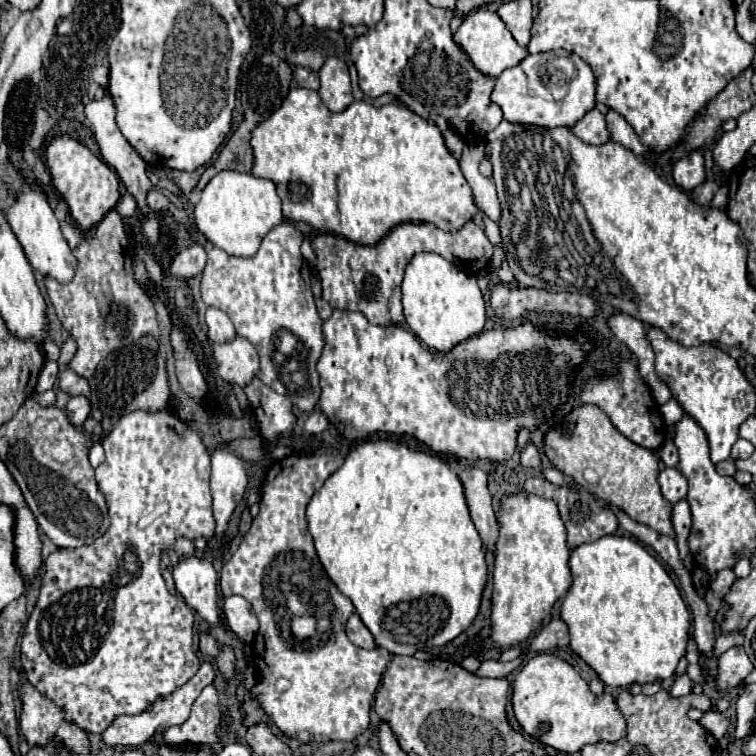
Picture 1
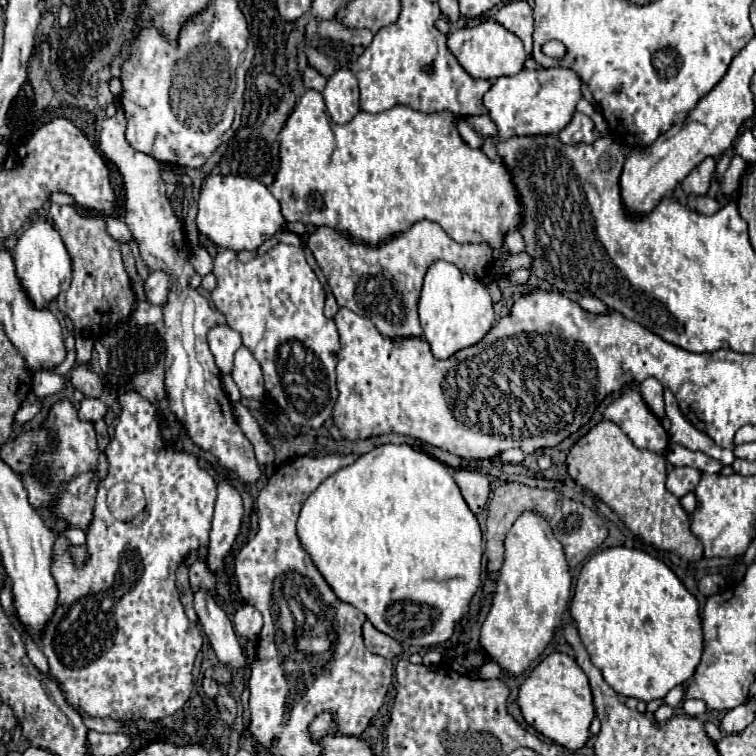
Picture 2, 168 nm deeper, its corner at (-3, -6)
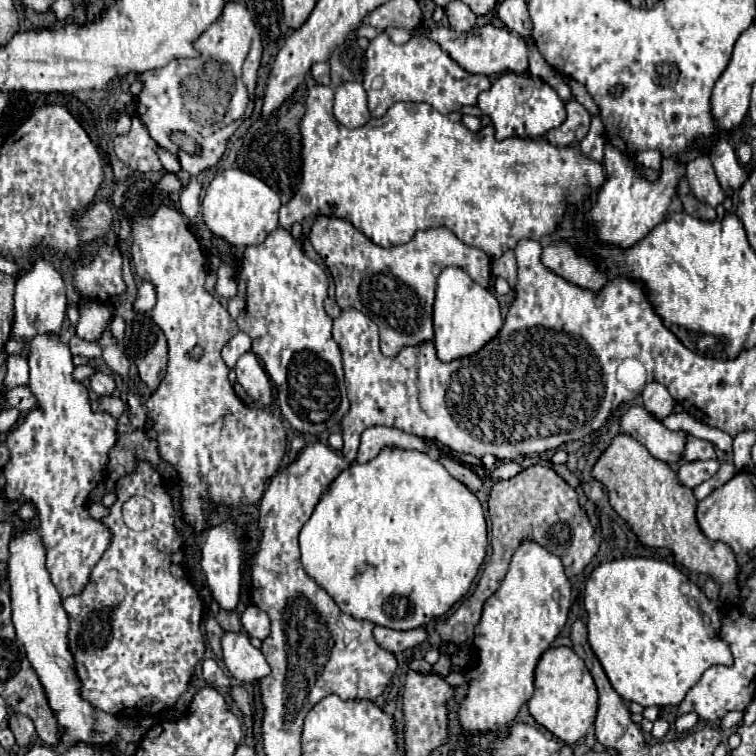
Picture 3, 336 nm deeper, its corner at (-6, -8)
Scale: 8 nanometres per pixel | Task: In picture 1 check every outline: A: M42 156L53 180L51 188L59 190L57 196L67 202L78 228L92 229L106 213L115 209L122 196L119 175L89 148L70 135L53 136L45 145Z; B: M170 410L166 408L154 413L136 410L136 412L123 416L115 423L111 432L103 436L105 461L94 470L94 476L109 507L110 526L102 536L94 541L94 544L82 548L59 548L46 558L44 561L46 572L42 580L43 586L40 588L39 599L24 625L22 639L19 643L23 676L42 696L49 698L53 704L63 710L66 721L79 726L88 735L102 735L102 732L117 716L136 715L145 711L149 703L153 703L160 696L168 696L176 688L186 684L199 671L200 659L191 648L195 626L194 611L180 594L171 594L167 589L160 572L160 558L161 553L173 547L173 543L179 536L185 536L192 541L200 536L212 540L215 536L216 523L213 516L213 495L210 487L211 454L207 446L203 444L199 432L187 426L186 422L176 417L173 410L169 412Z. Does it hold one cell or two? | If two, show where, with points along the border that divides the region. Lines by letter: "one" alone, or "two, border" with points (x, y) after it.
A: one
B: one

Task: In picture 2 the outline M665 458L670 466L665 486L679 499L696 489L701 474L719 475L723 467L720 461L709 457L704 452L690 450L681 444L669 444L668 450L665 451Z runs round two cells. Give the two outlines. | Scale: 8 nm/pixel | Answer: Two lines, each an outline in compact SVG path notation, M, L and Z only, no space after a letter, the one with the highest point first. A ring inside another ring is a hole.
M669 444L668 450L665 451L665 458L668 466L696 468L702 473L717 474L723 467L720 461L704 454L702 451L695 451L681 446L681 444Z
M670 466L665 486L673 496L682 499L685 494L696 489L697 483L700 483L701 474L703 473L700 470L689 466Z

